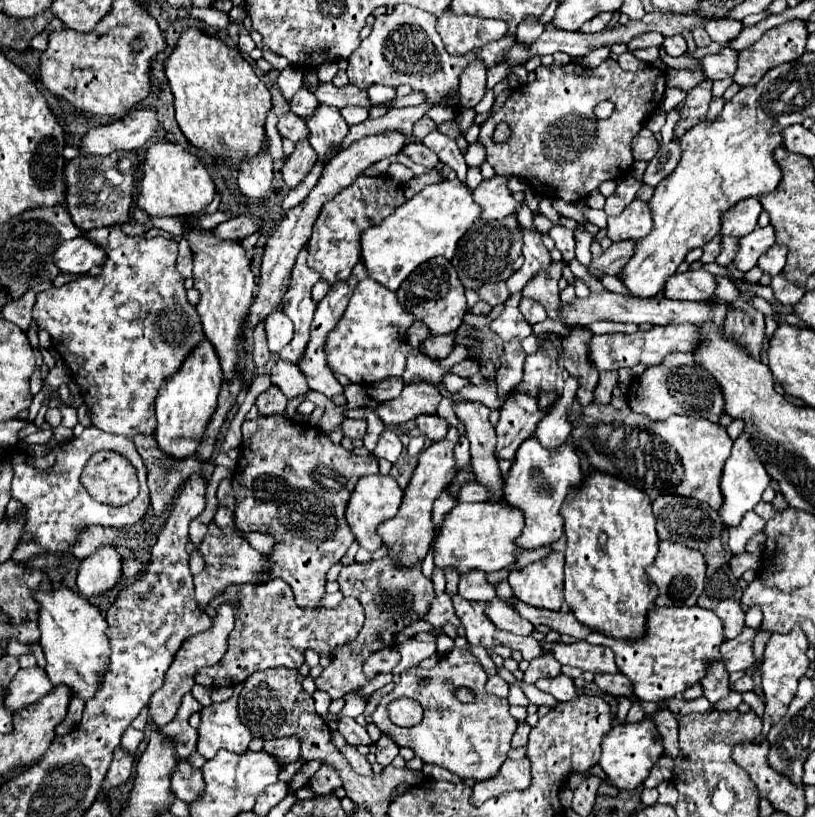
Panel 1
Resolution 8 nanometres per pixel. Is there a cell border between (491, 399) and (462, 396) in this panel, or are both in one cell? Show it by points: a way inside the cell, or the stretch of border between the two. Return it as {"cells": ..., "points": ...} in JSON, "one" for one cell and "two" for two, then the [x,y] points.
{"cells":"one","points":[[476,394]]}

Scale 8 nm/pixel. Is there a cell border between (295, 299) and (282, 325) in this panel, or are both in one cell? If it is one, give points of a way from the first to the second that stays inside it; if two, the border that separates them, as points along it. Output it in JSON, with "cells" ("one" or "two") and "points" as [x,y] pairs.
{"cells":"two","points":[[277,355],[294,337],[293,322],[281,311]]}

